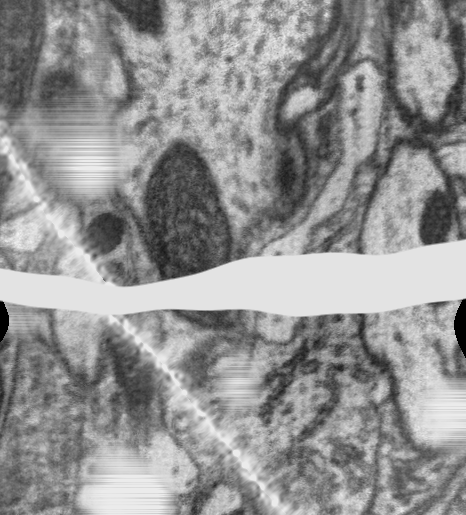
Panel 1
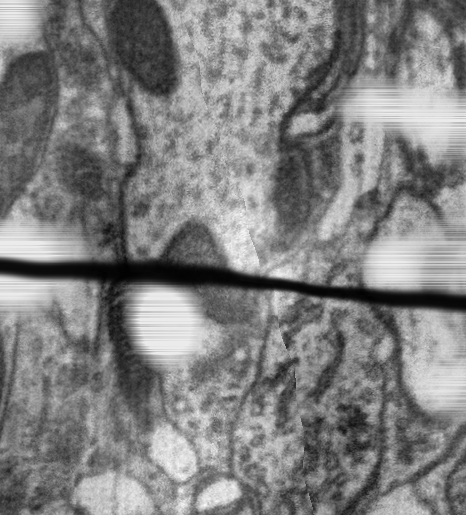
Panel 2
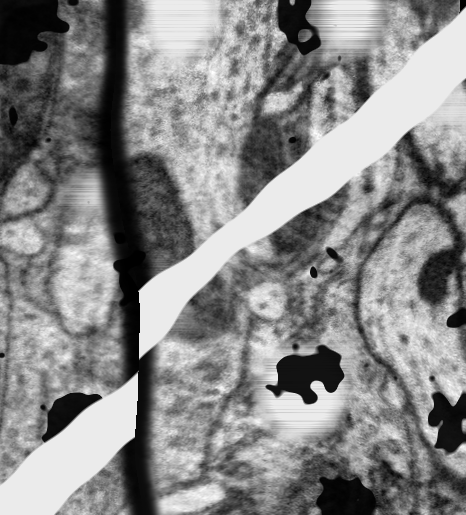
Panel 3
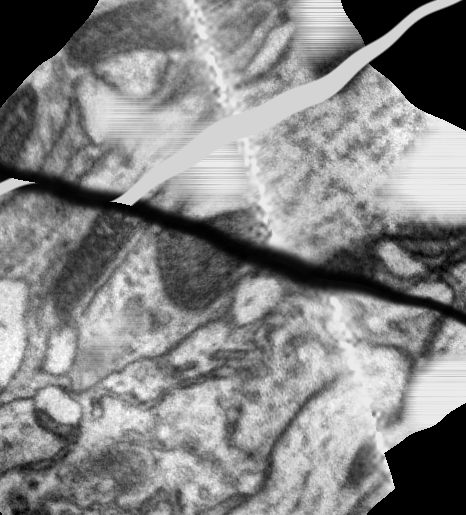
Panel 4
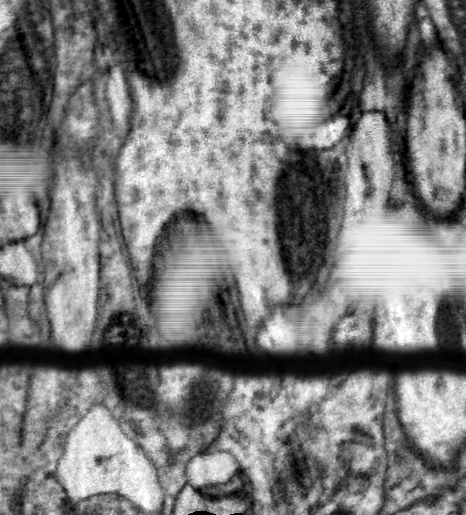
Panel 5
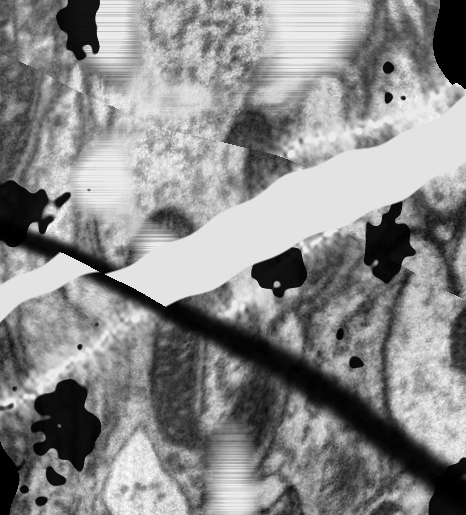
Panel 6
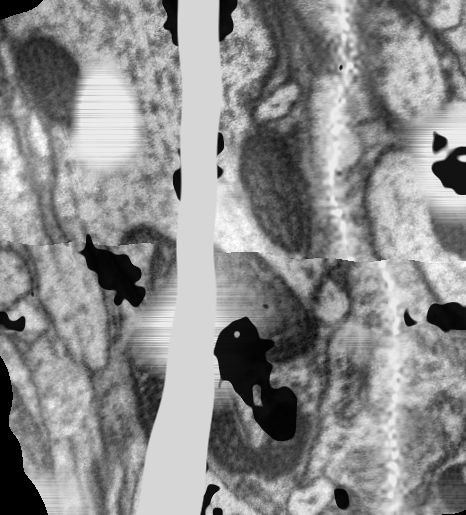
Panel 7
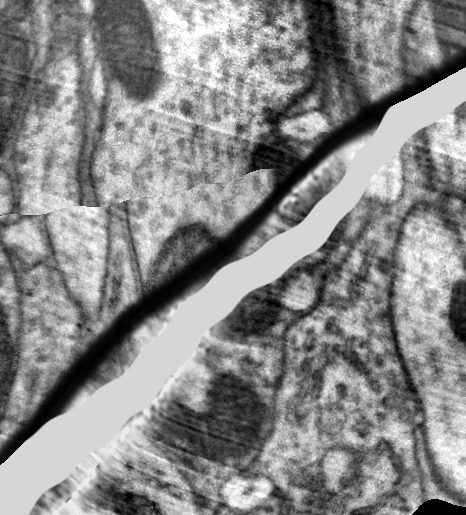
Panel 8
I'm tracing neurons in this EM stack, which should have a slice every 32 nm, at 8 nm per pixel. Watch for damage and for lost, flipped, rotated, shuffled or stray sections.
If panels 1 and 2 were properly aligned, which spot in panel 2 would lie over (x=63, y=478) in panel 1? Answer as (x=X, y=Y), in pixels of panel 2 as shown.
(x=62, y=472)

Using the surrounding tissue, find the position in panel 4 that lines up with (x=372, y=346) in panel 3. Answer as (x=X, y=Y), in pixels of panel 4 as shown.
(x=281, y=444)

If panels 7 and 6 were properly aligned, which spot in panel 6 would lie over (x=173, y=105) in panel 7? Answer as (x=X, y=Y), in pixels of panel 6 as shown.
(x=212, y=79)

